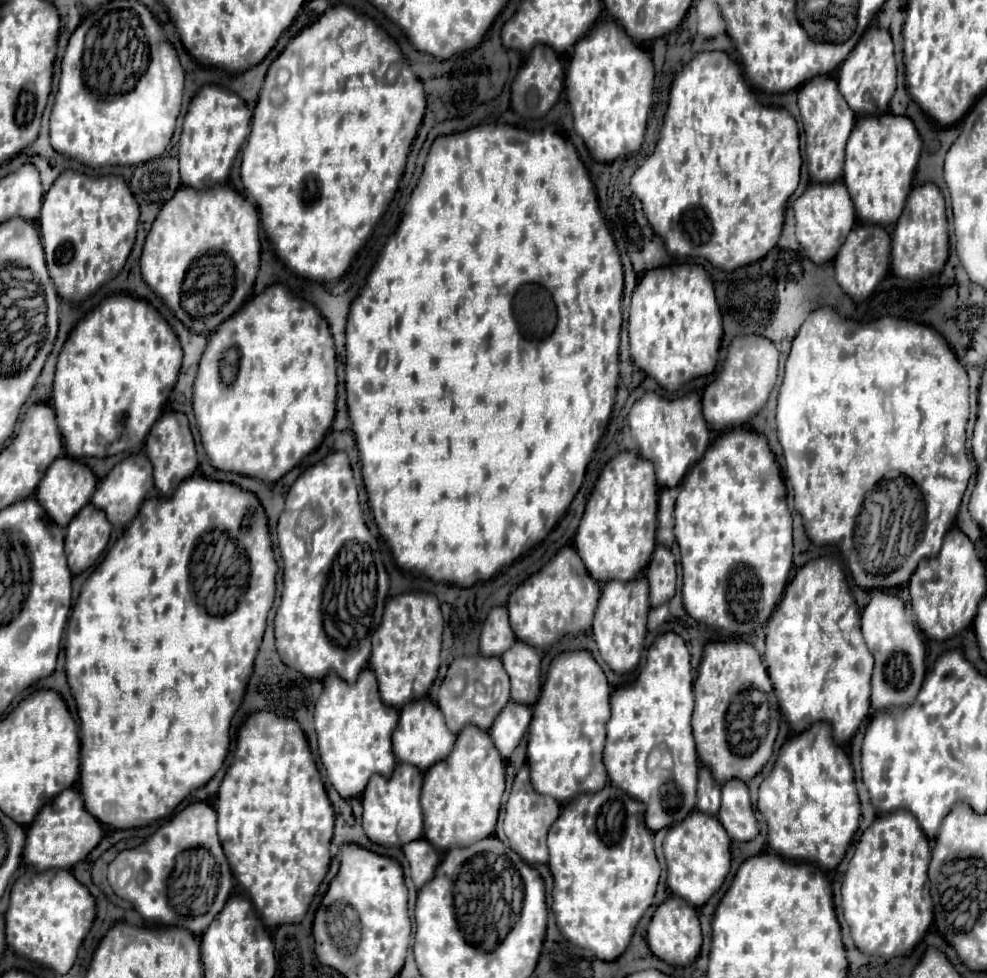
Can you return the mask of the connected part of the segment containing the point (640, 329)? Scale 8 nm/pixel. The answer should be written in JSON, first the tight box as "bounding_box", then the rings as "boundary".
{"bounding_box":[628,264,722,392],"boundary":[[[672,264],[644,272],[632,294],[628,332],[634,364],[662,388],[672,392],[696,376],[710,374],[718,362],[722,316],[706,270],[700,264]]]}

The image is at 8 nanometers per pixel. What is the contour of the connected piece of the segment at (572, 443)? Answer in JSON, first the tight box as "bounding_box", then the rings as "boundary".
{"bounding_box":[346,124,622,586],"boundary":[[[479,124],[466,130],[466,132],[454,132],[446,136],[438,136],[428,152],[422,176],[412,190],[412,196],[404,208],[404,216],[394,232],[394,236],[388,240],[378,256],[376,266],[372,268],[364,288],[360,290],[360,296],[354,298],[348,312],[348,324],[346,324],[346,404],[348,404],[348,416],[352,422],[352,432],[356,436],[356,444],[360,450],[360,462],[362,462],[362,476],[368,490],[370,508],[374,514],[374,520],[386,538],[388,546],[392,548],[392,554],[396,558],[396,564],[404,570],[416,570],[432,578],[434,582],[450,582],[456,586],[472,586],[478,580],[490,580],[500,568],[512,564],[520,554],[524,554],[534,544],[542,542],[548,532],[556,526],[556,522],[564,516],[568,510],[574,494],[582,486],[586,466],[592,458],[592,452],[604,434],[612,406],[616,396],[616,384],[618,384],[618,344],[620,344],[620,328],[622,328],[622,262],[616,250],[616,242],[612,234],[606,228],[606,222],[598,208],[598,196],[594,190],[594,184],[574,148],[574,144],[564,138],[554,128],[544,128],[540,132],[528,132],[522,128],[508,124]]]}

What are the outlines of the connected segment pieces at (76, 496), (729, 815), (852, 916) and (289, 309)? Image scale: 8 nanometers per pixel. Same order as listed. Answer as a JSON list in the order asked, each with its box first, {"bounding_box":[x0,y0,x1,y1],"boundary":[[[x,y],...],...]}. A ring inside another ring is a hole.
[{"bounding_box":[36,456,98,526],"boundary":[[[62,456],[62,458],[54,460],[54,464],[50,464],[50,468],[46,470],[46,476],[40,480],[36,500],[42,504],[42,508],[46,508],[48,516],[56,524],[66,526],[80,512],[80,508],[90,502],[90,498],[94,494],[94,488],[96,488],[96,482],[98,480],[94,476],[94,472],[86,464],[82,464],[74,458]]]},{"bounding_box":[718,780,758,842],"boundary":[[[726,780],[722,784],[722,806],[718,820],[736,842],[756,838],[758,822],[754,818],[748,786],[742,780]]]},{"bounding_box":[842,810,932,956],"boundary":[[[906,810],[880,814],[862,834],[842,882],[844,920],[852,928],[852,940],[862,952],[904,956],[928,932],[932,924],[928,862],[928,838],[918,820]]]},{"bounding_box":[194,284,336,482],"boundary":[[[272,284],[268,286],[262,294],[254,296],[250,302],[246,302],[238,312],[234,312],[234,316],[226,318],[218,330],[210,336],[208,346],[202,354],[200,366],[198,366],[198,374],[196,374],[196,382],[194,382],[194,414],[196,414],[196,426],[200,430],[200,438],[202,438],[202,446],[212,462],[214,468],[226,470],[226,472],[238,472],[238,474],[248,474],[254,478],[262,478],[268,482],[274,482],[278,478],[282,478],[286,472],[290,472],[308,452],[312,452],[324,438],[326,430],[330,428],[334,414],[336,414],[336,352],[334,352],[334,340],[328,328],[328,322],[324,320],[324,316],[320,316],[318,308],[312,304],[312,308],[306,306],[306,302],[302,302],[298,296],[294,296],[284,284]],[[228,352],[236,352],[238,360],[236,360],[236,370],[232,378],[224,378],[222,374],[222,358]]]}]

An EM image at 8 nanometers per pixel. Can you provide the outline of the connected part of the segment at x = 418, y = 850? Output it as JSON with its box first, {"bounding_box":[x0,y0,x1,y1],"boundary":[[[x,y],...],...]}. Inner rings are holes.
{"bounding_box":[402,838,440,888],"boundary":[[[426,838],[412,840],[410,844],[406,844],[402,848],[404,848],[404,856],[410,862],[412,880],[416,884],[416,888],[422,888],[430,880],[430,876],[434,876],[434,868],[440,862],[440,854]]]}

